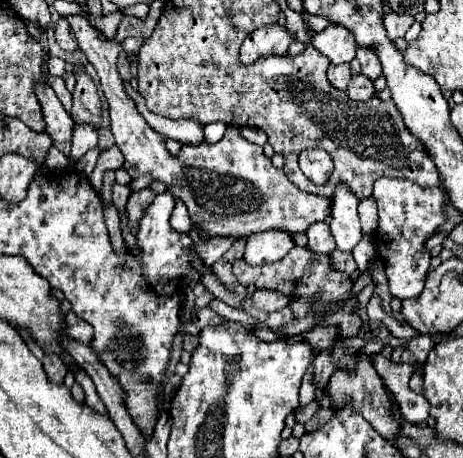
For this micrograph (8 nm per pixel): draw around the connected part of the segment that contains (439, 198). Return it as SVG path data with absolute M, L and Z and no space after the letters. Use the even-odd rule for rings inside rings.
M380 177L374 183L372 197L378 207L378 229L374 233L376 253L386 265L390 293L398 299L418 297L430 269L430 251L424 243L446 223L444 191L440 187L426 189L406 179Z

